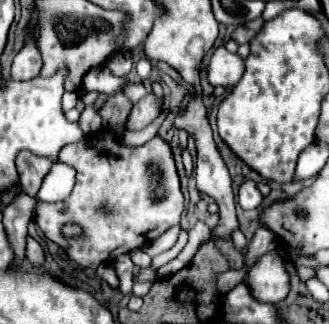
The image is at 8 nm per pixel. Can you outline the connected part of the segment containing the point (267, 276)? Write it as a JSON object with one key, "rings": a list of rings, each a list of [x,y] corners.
{"rings":[[[278,250],[265,253],[258,258],[248,273],[250,294],[258,302],[282,302],[290,292],[290,276],[286,272],[286,259]]]}

